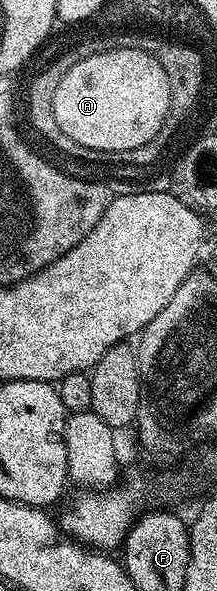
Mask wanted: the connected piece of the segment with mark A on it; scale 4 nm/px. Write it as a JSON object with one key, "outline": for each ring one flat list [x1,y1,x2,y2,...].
{"outline":[[148,48,105,50,75,63,75,67,71,67,71,71,58,80,59,87,53,90,55,123,77,147,108,155,138,149,152,140,170,120,171,87,167,87,167,74,163,67,159,67,156,55,149,52]]}

